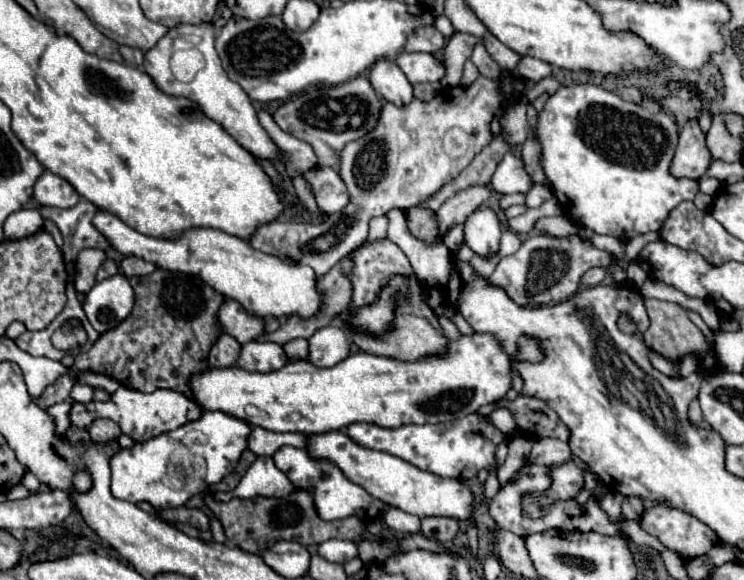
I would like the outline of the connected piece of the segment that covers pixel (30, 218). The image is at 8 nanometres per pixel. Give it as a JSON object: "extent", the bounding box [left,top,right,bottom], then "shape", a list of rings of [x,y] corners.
{"extent":[3,209,43,239],"shape":[[[21,209],[11,213],[3,223],[5,239],[25,239],[43,229],[43,217],[37,209]]]}

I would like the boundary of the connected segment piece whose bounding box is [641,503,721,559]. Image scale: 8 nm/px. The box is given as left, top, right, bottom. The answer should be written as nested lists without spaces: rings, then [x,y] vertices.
[[[665,503],[649,507],[641,517],[641,527],[685,559],[705,555],[721,541],[717,533],[697,517]]]

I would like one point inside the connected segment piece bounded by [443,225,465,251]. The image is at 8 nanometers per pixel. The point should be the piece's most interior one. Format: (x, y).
(454, 240)

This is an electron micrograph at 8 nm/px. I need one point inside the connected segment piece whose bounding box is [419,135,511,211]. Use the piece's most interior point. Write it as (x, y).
(478, 172)

